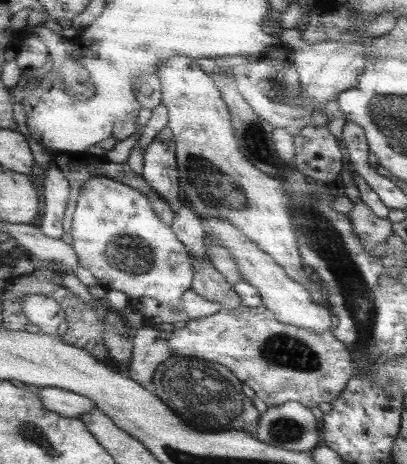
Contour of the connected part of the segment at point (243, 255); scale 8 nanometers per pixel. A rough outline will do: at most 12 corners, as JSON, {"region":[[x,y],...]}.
{"region":[[205,220],[243,282],[277,322],[313,334],[331,330],[331,310],[243,238]]}

